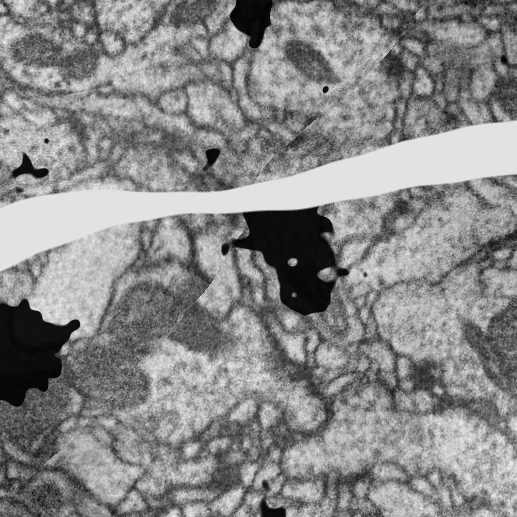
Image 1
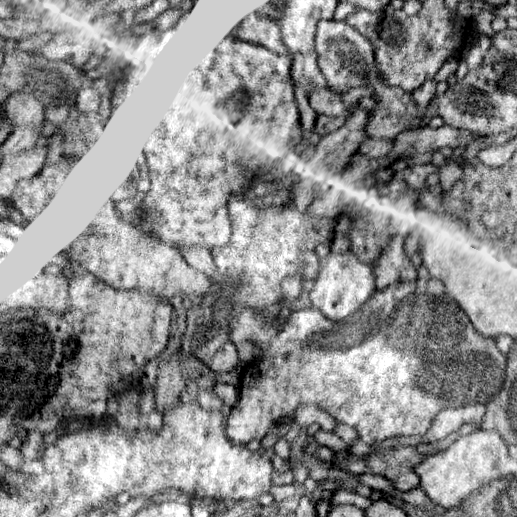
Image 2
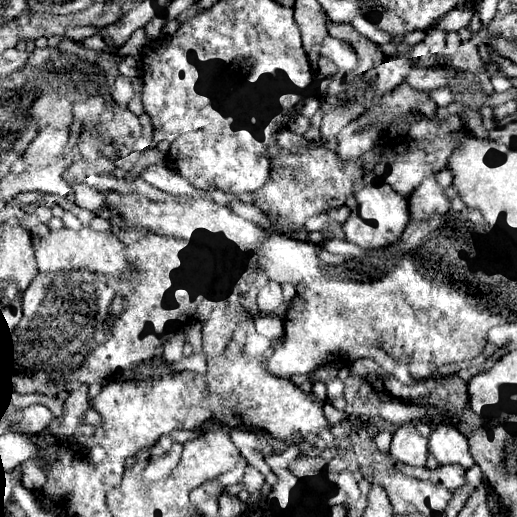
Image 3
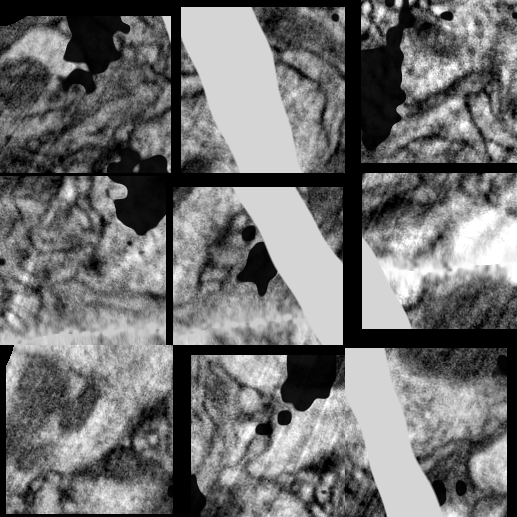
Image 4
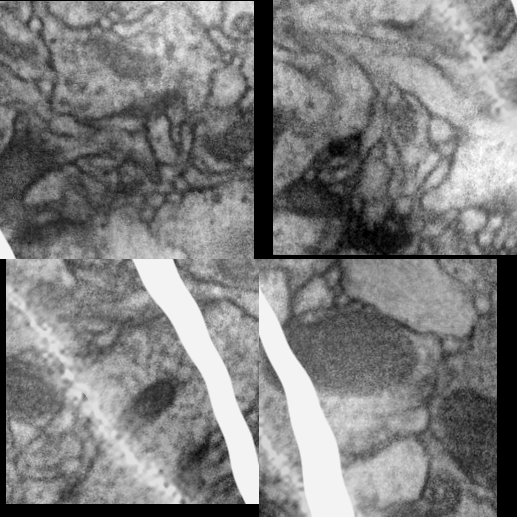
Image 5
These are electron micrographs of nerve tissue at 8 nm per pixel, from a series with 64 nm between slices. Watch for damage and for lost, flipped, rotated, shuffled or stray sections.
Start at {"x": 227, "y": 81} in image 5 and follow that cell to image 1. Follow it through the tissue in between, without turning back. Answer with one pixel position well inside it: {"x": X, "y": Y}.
{"x": 25, "y": 7}

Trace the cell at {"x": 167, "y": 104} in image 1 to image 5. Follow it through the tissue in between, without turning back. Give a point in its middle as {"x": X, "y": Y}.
{"x": 109, "y": 159}

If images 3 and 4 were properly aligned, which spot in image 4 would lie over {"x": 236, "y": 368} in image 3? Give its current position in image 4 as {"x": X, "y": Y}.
{"x": 215, "y": 473}

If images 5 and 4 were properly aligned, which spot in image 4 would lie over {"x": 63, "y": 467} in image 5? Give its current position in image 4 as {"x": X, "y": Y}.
{"x": 77, "y": 238}

